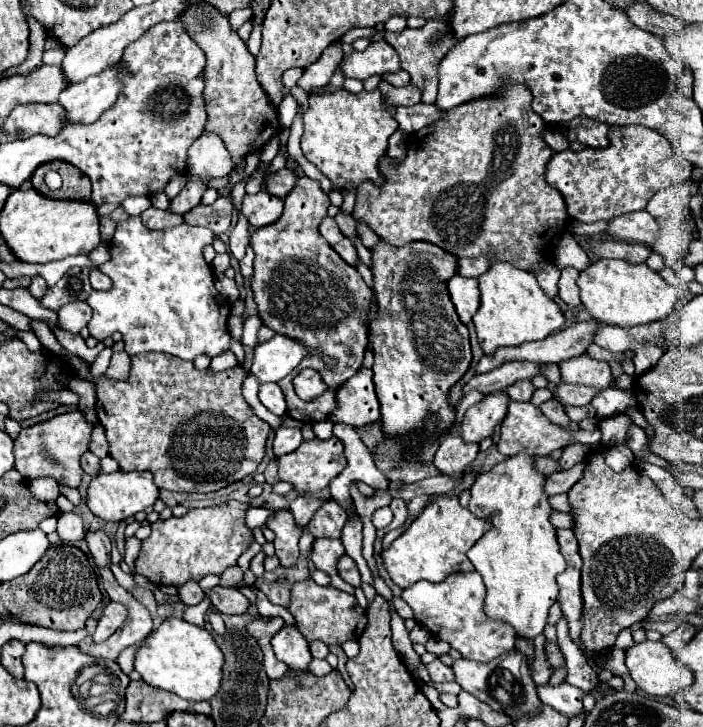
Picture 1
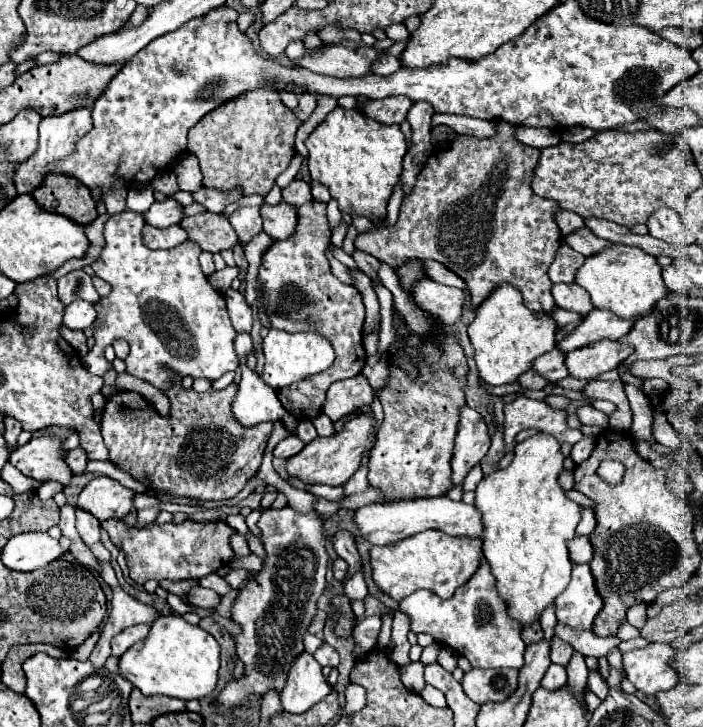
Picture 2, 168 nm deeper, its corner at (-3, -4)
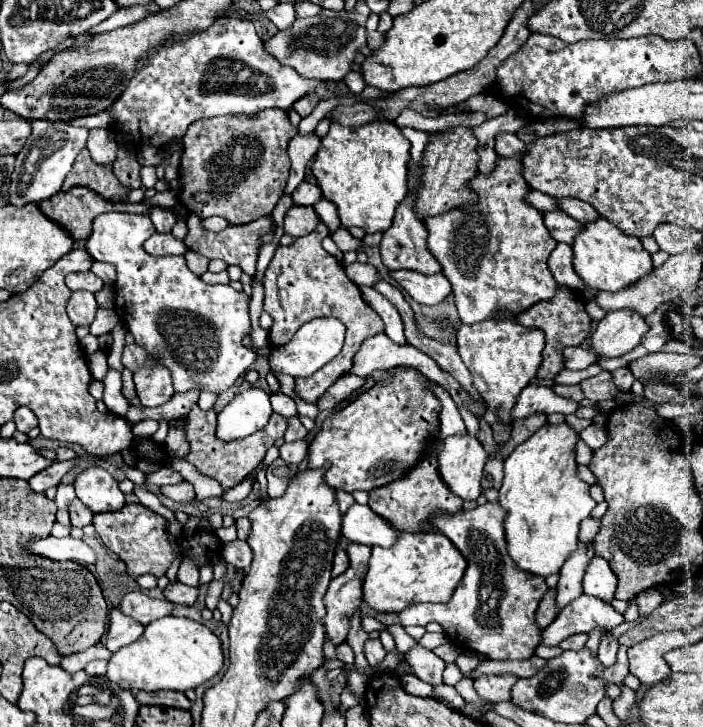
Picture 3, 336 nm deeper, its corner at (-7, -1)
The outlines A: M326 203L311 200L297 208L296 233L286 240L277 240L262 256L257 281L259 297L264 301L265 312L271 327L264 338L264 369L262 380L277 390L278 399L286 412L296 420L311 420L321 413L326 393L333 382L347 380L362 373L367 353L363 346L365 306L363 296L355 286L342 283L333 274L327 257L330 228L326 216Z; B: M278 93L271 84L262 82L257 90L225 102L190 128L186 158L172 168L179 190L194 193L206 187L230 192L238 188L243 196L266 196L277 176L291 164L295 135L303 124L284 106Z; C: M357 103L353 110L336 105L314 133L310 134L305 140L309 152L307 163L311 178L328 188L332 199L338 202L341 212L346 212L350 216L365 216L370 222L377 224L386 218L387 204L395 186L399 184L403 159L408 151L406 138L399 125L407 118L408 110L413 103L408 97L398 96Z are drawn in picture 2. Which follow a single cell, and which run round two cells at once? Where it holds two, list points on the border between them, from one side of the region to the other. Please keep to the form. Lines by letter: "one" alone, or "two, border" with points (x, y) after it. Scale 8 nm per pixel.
A: two, border (271, 327), (289, 332), (322, 333), (334, 350), (330, 368), (277, 391)
B: two, border (187, 153), (191, 153), (197, 160), (203, 186)
C: two, border (355, 109), (364, 116), (373, 118), (381, 123), (396, 123), (398, 125)

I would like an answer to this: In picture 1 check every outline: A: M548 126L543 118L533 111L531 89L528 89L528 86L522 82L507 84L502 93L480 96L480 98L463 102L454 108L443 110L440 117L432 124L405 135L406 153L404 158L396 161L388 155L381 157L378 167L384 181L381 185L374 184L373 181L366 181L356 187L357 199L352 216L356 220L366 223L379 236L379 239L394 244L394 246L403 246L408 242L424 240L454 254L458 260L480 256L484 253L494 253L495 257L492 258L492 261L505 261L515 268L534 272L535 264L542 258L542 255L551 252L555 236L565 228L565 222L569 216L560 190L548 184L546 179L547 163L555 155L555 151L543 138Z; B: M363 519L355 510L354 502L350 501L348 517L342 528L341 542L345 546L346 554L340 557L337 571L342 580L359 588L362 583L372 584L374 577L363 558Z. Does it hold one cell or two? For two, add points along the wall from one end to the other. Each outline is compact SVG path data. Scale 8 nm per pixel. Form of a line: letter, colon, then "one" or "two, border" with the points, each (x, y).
A: one
B: two, border (346, 554), (356, 565), (362, 582)

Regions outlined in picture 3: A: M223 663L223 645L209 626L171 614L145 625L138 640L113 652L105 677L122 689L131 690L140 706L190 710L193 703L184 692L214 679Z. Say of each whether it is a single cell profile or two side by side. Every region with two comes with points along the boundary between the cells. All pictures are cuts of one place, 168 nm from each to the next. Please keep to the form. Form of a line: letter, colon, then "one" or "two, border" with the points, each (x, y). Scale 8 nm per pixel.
A: two, border (183, 692), (171, 689), (153, 691), (140, 689), (134, 693)

